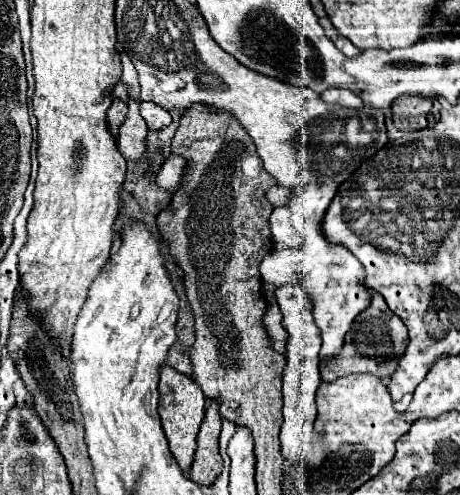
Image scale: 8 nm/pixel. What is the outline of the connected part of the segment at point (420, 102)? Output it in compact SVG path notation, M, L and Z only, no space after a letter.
M399 97L391 111L393 111L393 125L399 131L419 131L425 129L427 113L431 111L431 99L423 97Z

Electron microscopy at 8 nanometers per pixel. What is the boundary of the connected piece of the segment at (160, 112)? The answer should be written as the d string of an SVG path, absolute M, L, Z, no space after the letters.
M147 101L141 103L141 115L147 121L149 129L163 129L171 124L171 115L169 111L165 111L163 107Z

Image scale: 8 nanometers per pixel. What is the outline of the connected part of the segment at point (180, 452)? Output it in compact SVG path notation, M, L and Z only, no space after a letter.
M169 365L161 367L159 395L161 395L161 399L159 399L159 415L161 415L163 431L167 435L171 453L177 459L179 467L183 471L189 471L191 461L193 461L193 453L197 449L197 431L199 431L199 425L201 425L203 415L205 415L205 395L191 377L179 373L177 369L171 369Z

